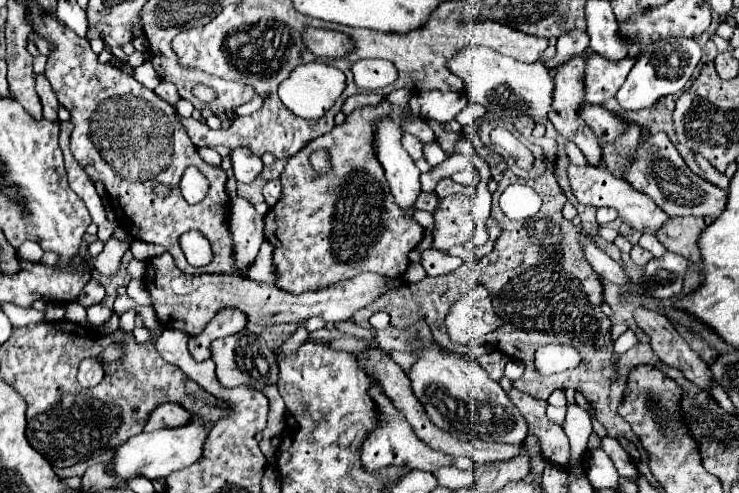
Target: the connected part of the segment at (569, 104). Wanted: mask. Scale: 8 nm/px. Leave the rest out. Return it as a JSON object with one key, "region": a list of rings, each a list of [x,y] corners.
{"region":[[[582,52],[582,54],[576,54],[572,56],[570,60],[558,64],[554,68],[554,82],[556,82],[556,92],[554,92],[554,114],[550,114],[550,122],[554,124],[554,128],[570,142],[574,142],[582,154],[586,156],[586,160],[590,164],[600,164],[602,160],[602,150],[598,146],[598,140],[594,136],[594,132],[590,130],[590,126],[586,126],[586,122],[580,118],[580,108],[584,106],[584,68],[586,68],[586,62],[588,58],[592,56],[594,52]]]}

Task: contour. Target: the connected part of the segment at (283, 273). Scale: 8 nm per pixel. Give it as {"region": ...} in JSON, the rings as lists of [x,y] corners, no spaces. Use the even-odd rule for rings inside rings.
{"region":[[[384,100],[378,108],[368,106],[352,112],[350,116],[346,116],[344,124],[334,126],[330,134],[314,138],[314,142],[308,142],[294,158],[288,158],[286,162],[286,168],[280,176],[282,198],[268,210],[264,218],[264,236],[274,246],[272,258],[276,268],[276,286],[286,292],[298,294],[310,288],[324,288],[330,284],[330,280],[348,280],[362,272],[376,272],[382,276],[398,278],[408,266],[408,252],[422,240],[424,228],[408,218],[404,210],[394,202],[390,184],[382,174],[382,166],[378,166],[378,160],[370,150],[370,134],[374,132],[374,128],[370,126],[370,132],[364,136],[364,112],[368,112],[366,116],[372,118],[390,114],[390,102]],[[316,148],[326,148],[330,152],[332,174],[316,176],[310,168],[308,156]]]}

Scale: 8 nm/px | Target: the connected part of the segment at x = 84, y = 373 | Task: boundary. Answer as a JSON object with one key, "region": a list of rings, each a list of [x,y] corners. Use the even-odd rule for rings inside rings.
{"region":[[[96,359],[83,360],[79,366],[78,381],[84,388],[94,388],[96,384],[102,382],[104,370]]]}

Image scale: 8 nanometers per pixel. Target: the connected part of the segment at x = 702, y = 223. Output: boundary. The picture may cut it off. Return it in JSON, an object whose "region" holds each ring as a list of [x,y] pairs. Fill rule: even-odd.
{"region":[[[710,216],[704,218],[670,218],[662,230],[658,230],[658,240],[666,246],[668,252],[680,254],[688,260],[692,260],[694,264],[702,262],[700,256],[700,246],[698,246],[698,238],[704,232],[704,228],[710,226],[710,222],[714,222]]]}

